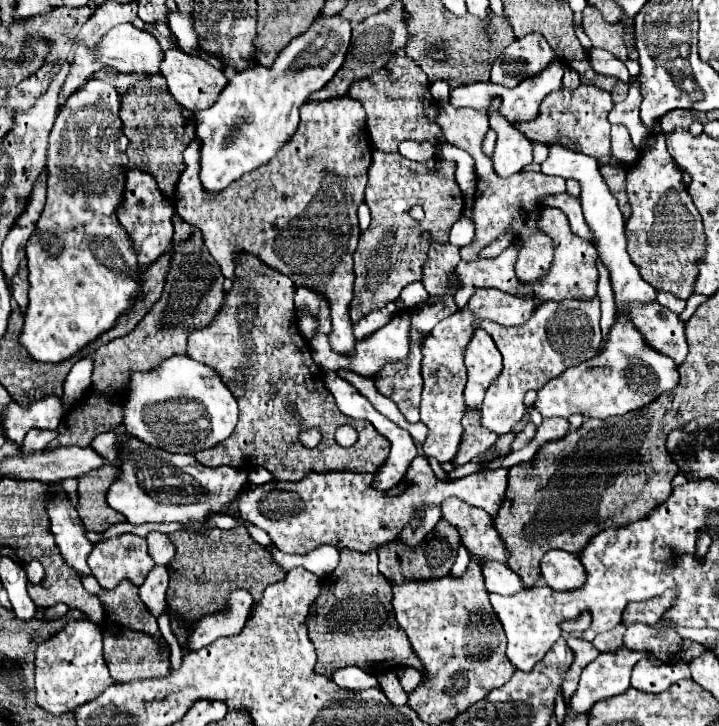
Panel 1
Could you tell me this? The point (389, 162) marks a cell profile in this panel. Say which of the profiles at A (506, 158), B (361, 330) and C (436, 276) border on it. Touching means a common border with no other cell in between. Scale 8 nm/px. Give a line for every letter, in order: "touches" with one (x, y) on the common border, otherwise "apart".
A: apart
B: touches (373, 310)
C: touches (427, 254)

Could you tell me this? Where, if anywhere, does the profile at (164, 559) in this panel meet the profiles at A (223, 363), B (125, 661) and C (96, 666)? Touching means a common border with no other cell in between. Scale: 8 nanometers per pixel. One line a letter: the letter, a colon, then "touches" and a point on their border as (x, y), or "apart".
A: apart
B: apart
C: apart

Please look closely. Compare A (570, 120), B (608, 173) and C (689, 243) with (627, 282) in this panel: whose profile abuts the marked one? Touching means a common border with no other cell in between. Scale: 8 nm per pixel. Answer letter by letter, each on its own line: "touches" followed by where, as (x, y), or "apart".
A: touches (573, 150)
B: touches (612, 195)
C: touches (634, 263)

